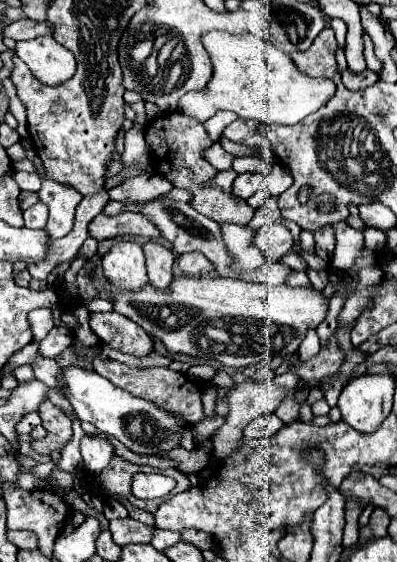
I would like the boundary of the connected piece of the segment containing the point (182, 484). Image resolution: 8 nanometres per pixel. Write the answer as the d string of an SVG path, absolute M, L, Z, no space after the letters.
M167 468L167 470L165 470L165 476L171 476L171 478L177 482L175 488L171 490L171 496L175 496L175 494L179 494L179 492L183 492L183 490L187 490L187 488L191 486L189 478L187 478L183 472L175 470L175 468Z

